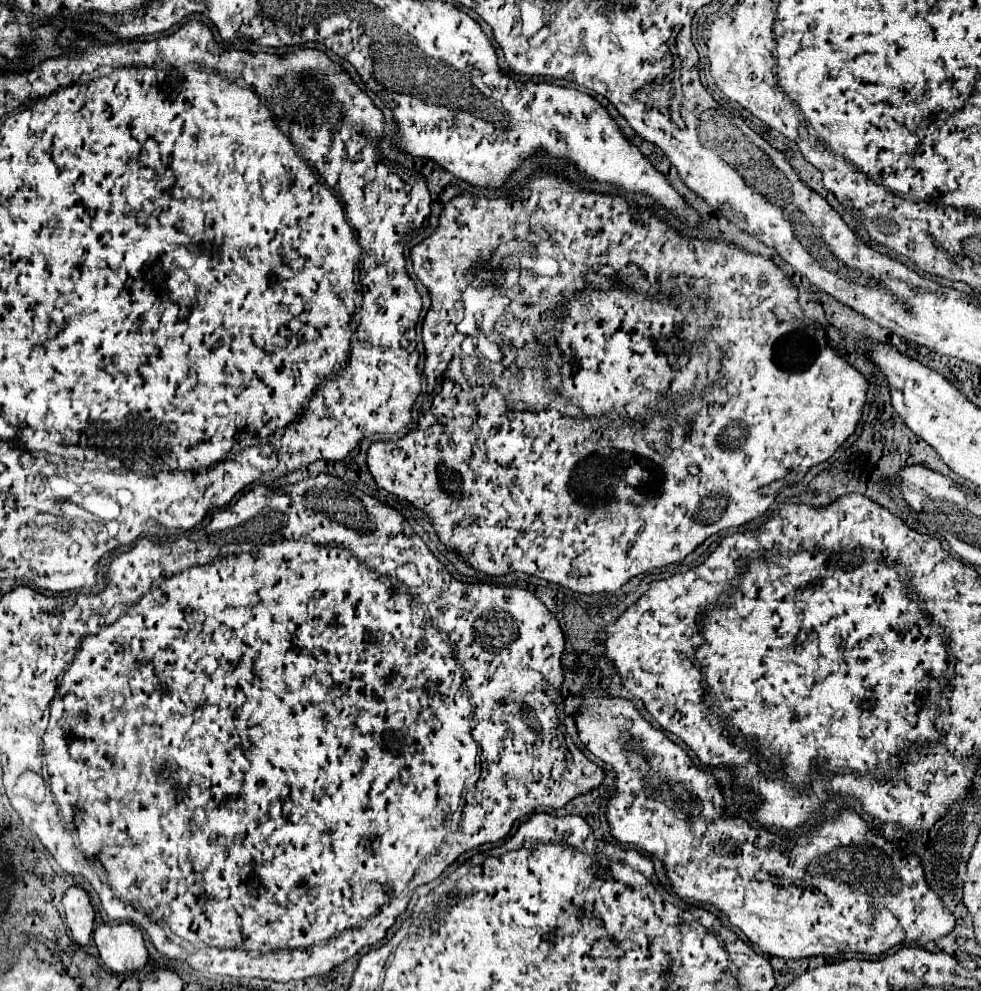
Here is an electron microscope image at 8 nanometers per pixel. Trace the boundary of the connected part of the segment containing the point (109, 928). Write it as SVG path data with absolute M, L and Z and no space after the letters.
M131 923L99 925L93 931L103 965L113 973L129 973L149 967L149 955L143 935Z

